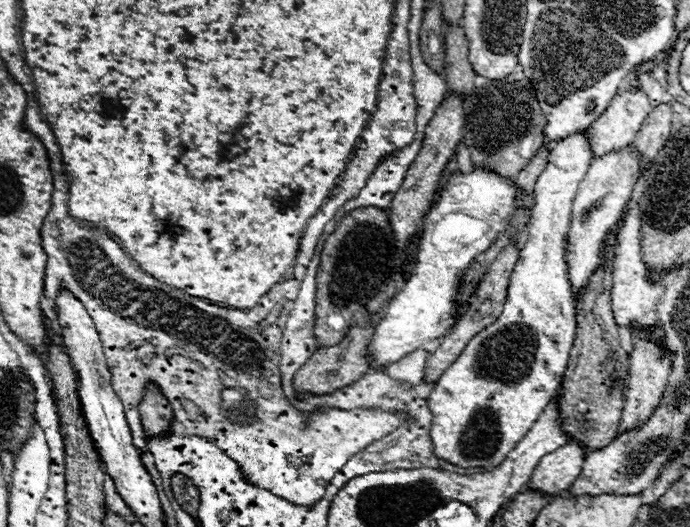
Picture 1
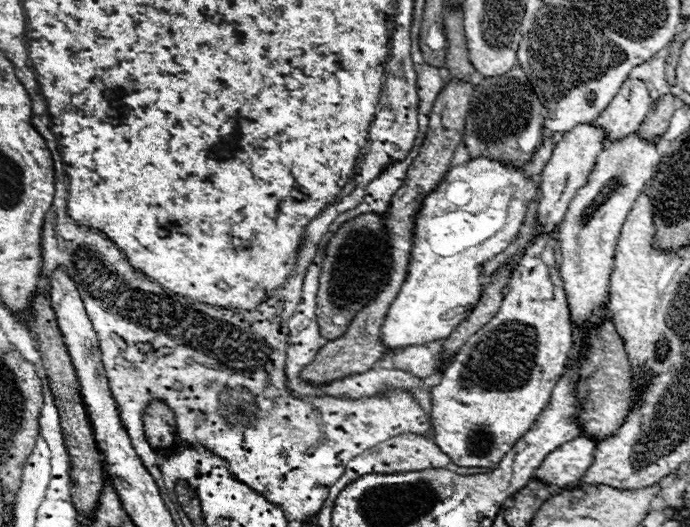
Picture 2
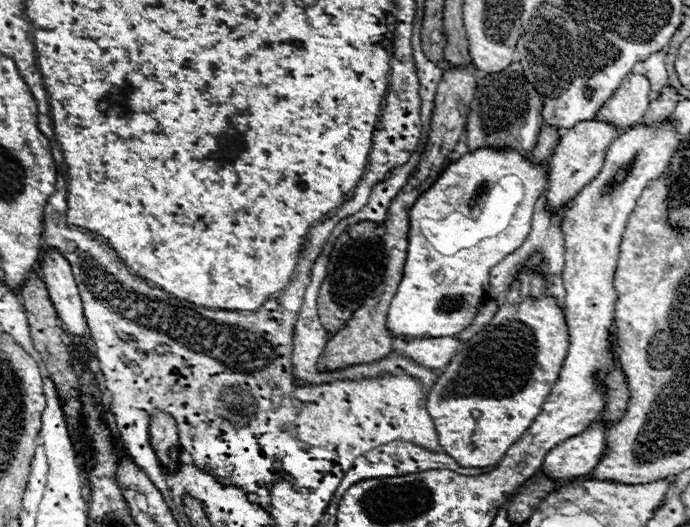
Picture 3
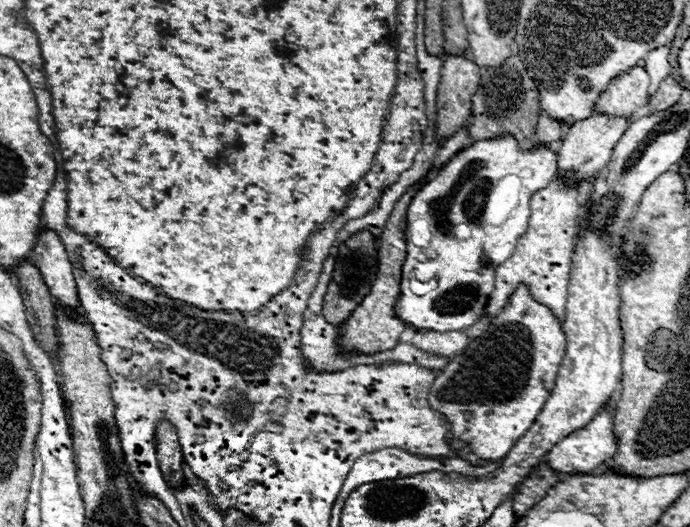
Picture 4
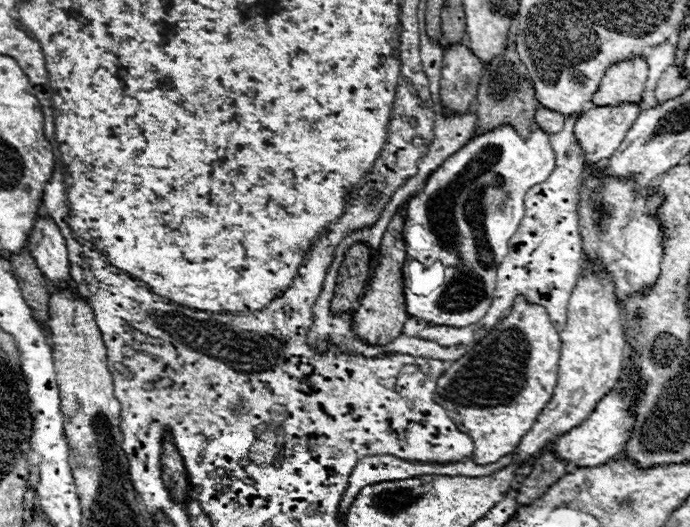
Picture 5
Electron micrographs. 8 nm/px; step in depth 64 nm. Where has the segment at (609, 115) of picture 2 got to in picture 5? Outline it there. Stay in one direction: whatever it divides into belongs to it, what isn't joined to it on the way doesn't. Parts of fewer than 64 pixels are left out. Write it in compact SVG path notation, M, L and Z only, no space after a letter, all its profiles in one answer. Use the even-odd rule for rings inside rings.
M636 58L634 62L622 62L612 66L594 94L592 102L596 106L622 106L628 102L642 102L644 86L648 80L648 64L644 58Z

